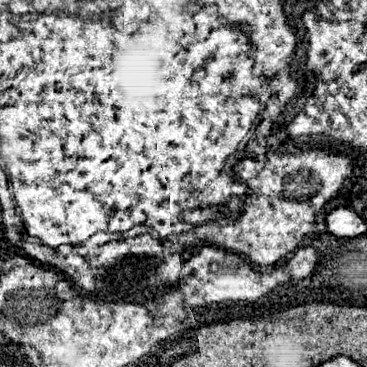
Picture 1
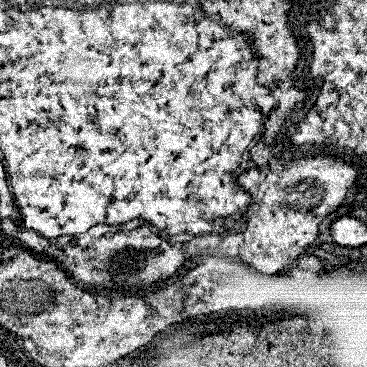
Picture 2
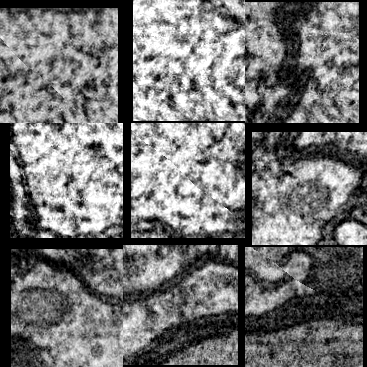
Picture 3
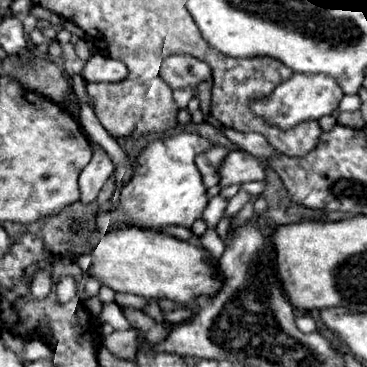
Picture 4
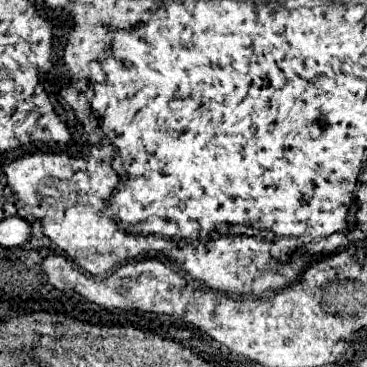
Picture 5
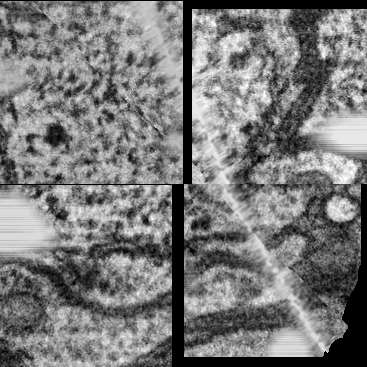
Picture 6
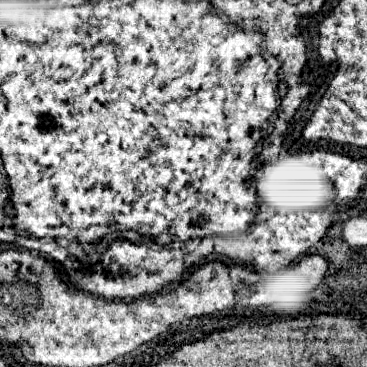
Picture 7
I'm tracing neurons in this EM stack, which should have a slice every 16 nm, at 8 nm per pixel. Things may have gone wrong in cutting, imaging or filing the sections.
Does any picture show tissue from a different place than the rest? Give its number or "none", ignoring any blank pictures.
4

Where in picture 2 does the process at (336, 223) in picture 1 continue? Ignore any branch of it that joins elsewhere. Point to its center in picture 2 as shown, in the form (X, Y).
(348, 231)

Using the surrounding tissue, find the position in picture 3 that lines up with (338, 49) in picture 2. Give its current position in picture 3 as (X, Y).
(323, 45)

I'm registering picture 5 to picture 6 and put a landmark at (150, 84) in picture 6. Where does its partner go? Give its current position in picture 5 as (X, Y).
(211, 87)

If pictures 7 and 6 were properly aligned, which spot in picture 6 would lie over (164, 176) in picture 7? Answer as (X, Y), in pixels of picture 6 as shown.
(163, 189)

